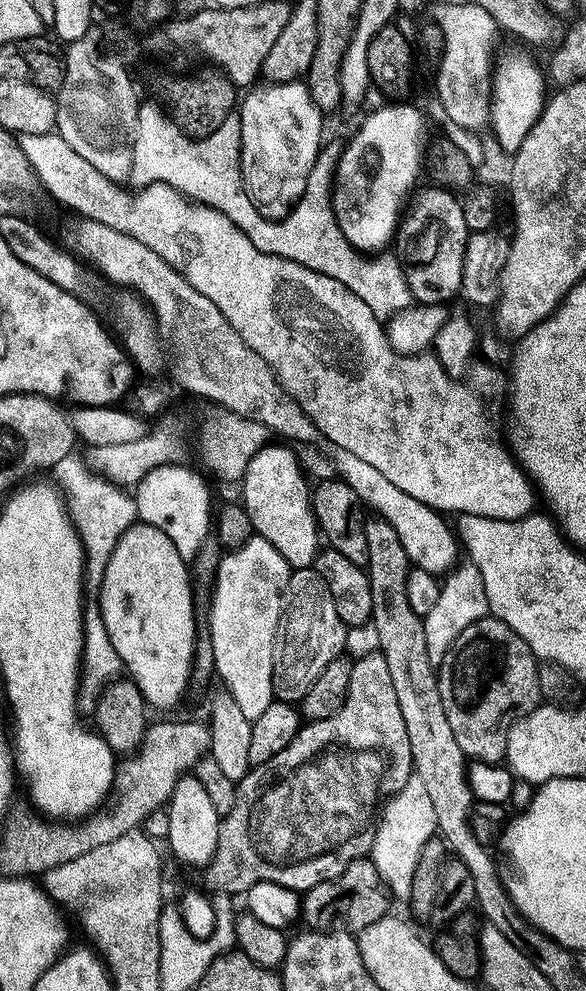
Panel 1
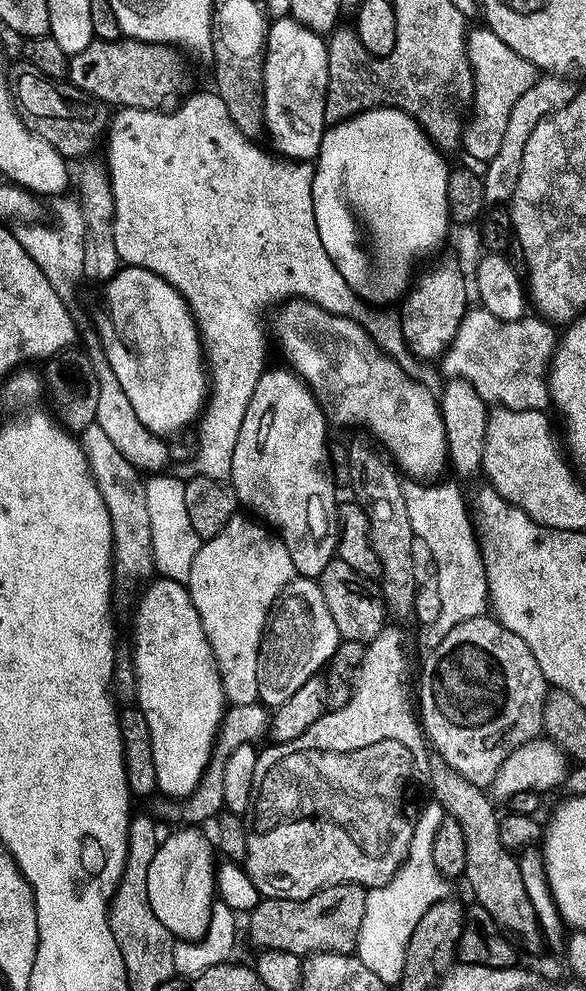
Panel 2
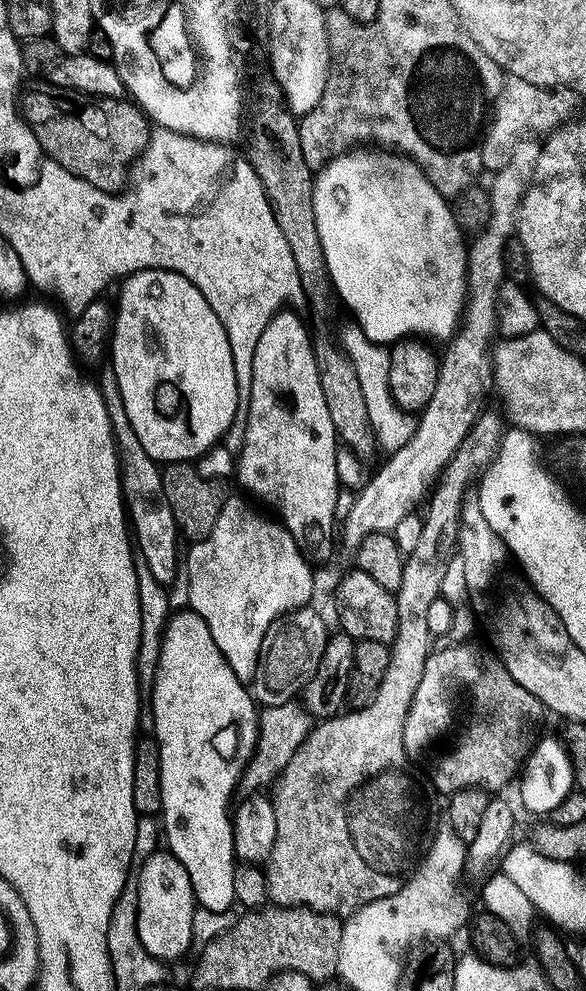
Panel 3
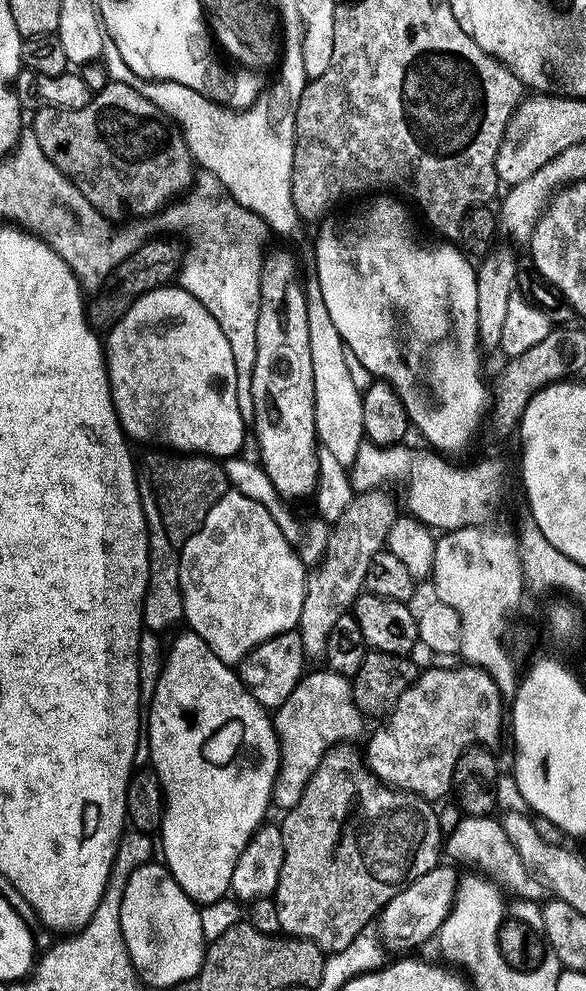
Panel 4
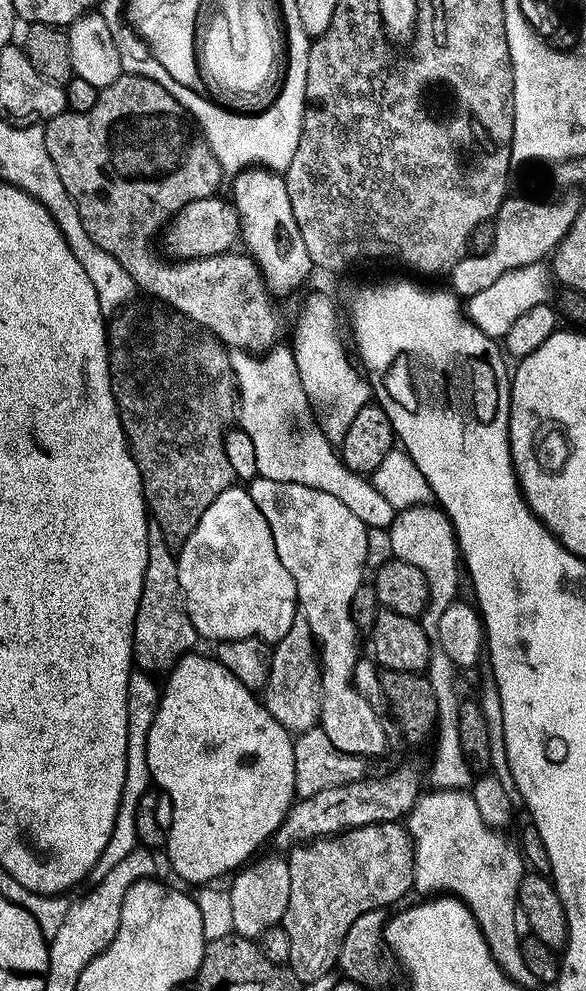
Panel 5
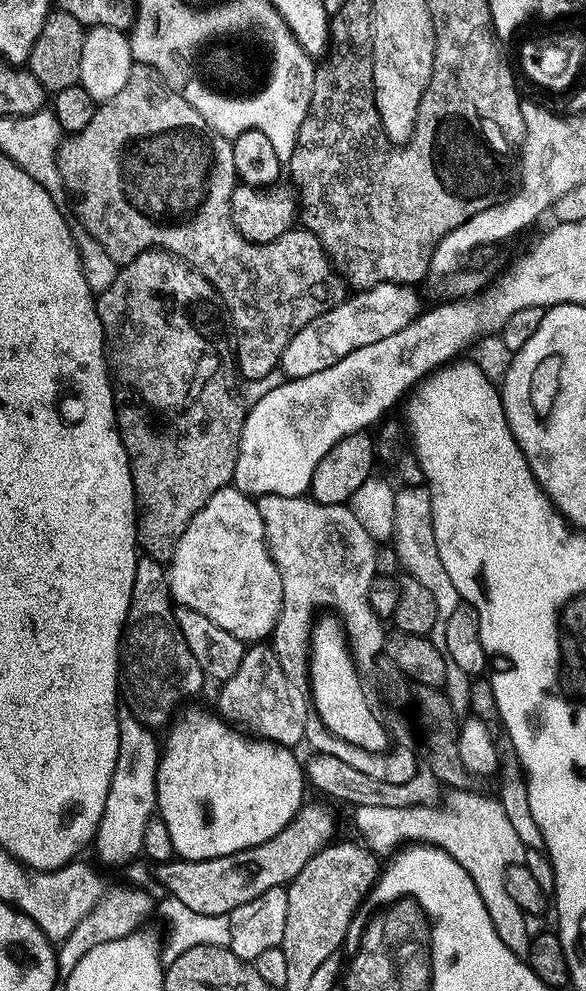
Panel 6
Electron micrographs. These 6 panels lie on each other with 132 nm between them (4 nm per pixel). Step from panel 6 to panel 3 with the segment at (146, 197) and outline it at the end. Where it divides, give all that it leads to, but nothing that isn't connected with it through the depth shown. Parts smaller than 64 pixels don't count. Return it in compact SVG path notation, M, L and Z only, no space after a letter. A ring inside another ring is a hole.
M88 98L83 102L84 116L79 116L76 108L65 102L60 126L50 130L46 128L46 134L38 134L36 137L40 140L45 157L57 160L63 168L101 192L116 194L112 192L118 191L127 180L129 183L130 169L148 145L150 120L128 98Z

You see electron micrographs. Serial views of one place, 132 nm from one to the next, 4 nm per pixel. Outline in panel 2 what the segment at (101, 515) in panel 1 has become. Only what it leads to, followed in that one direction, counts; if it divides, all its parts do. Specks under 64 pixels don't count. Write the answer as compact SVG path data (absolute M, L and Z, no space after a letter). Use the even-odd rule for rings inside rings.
M95 422L83 429L78 439L88 458L88 466L92 469L92 481L98 486L102 502L106 502L106 510L110 514L115 571L132 580L147 581L153 575L154 565L145 477L122 456L121 451L106 438L106 433Z

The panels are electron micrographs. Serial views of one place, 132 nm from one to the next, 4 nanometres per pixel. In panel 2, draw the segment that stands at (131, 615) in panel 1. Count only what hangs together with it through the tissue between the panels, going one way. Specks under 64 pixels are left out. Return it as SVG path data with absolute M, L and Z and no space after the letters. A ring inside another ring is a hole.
M156 579L147 585L149 588L141 594L136 604L136 629L132 632L130 655L130 663L136 673L134 700L142 714L146 714L146 726L150 726L157 789L161 793L164 791L165 797L183 798L192 795L212 761L226 711L226 697L212 648L187 587L178 581Z

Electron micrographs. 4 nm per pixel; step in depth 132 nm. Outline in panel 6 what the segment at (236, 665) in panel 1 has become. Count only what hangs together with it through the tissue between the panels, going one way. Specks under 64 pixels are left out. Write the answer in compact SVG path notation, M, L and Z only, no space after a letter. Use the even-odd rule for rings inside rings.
M235 486L218 490L218 494L214 494L214 498L210 498L210 502L206 502L206 506L202 506L202 510L198 514L194 514L190 526L186 526L186 534L182 534L182 542L178 542L178 546L174 550L171 561L167 565L166 573L171 599L177 605L180 603L179 607L181 609L189 608L206 618L210 618L210 622L214 622L214 626L222 626L222 630L234 634L234 638L245 642L264 642L271 637L273 630L276 629L276 620L280 617L280 607L284 601L282 598L282 578L280 577L280 571L276 563L272 560L272 553L268 550L268 540L264 536L262 514L258 514L256 500L239 492Z

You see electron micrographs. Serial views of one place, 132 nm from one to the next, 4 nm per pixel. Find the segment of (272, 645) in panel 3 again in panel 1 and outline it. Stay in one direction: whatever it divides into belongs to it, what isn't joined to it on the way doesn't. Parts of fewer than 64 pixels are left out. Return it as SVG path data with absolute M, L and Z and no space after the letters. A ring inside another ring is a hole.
M312 566L293 571L288 577L288 585L284 587L284 604L280 608L280 625L274 642L273 697L289 702L303 700L310 686L318 678L318 674L326 670L326 666L335 656L345 651L344 632L346 633L346 625L342 622L342 618L338 618L338 610L334 610L334 598L330 598L330 590L326 590L326 582L322 582L322 574L318 574Z

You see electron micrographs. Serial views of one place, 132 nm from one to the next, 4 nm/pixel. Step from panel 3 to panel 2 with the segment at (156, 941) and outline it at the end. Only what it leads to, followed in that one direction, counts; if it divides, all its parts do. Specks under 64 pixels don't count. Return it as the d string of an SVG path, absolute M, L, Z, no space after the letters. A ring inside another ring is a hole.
M184 826L173 836L159 841L154 862L150 862L150 870L146 874L146 894L150 898L150 910L154 910L154 918L170 930L176 940L201 940L208 933L212 905L214 903L214 863L212 852L204 848L204 840L196 836L197 829ZM180 847L192 848L189 852L176 852Z

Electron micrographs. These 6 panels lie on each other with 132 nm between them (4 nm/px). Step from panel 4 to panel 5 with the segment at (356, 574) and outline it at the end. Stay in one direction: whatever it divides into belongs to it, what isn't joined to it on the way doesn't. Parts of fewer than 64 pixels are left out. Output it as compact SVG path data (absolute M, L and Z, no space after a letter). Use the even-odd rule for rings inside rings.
M297 618L286 630L282 639L275 641L268 661L268 677L262 689L264 709L276 719L287 732L299 734L317 727L320 718L320 666L318 663L318 648L312 639L310 626L303 618Z

